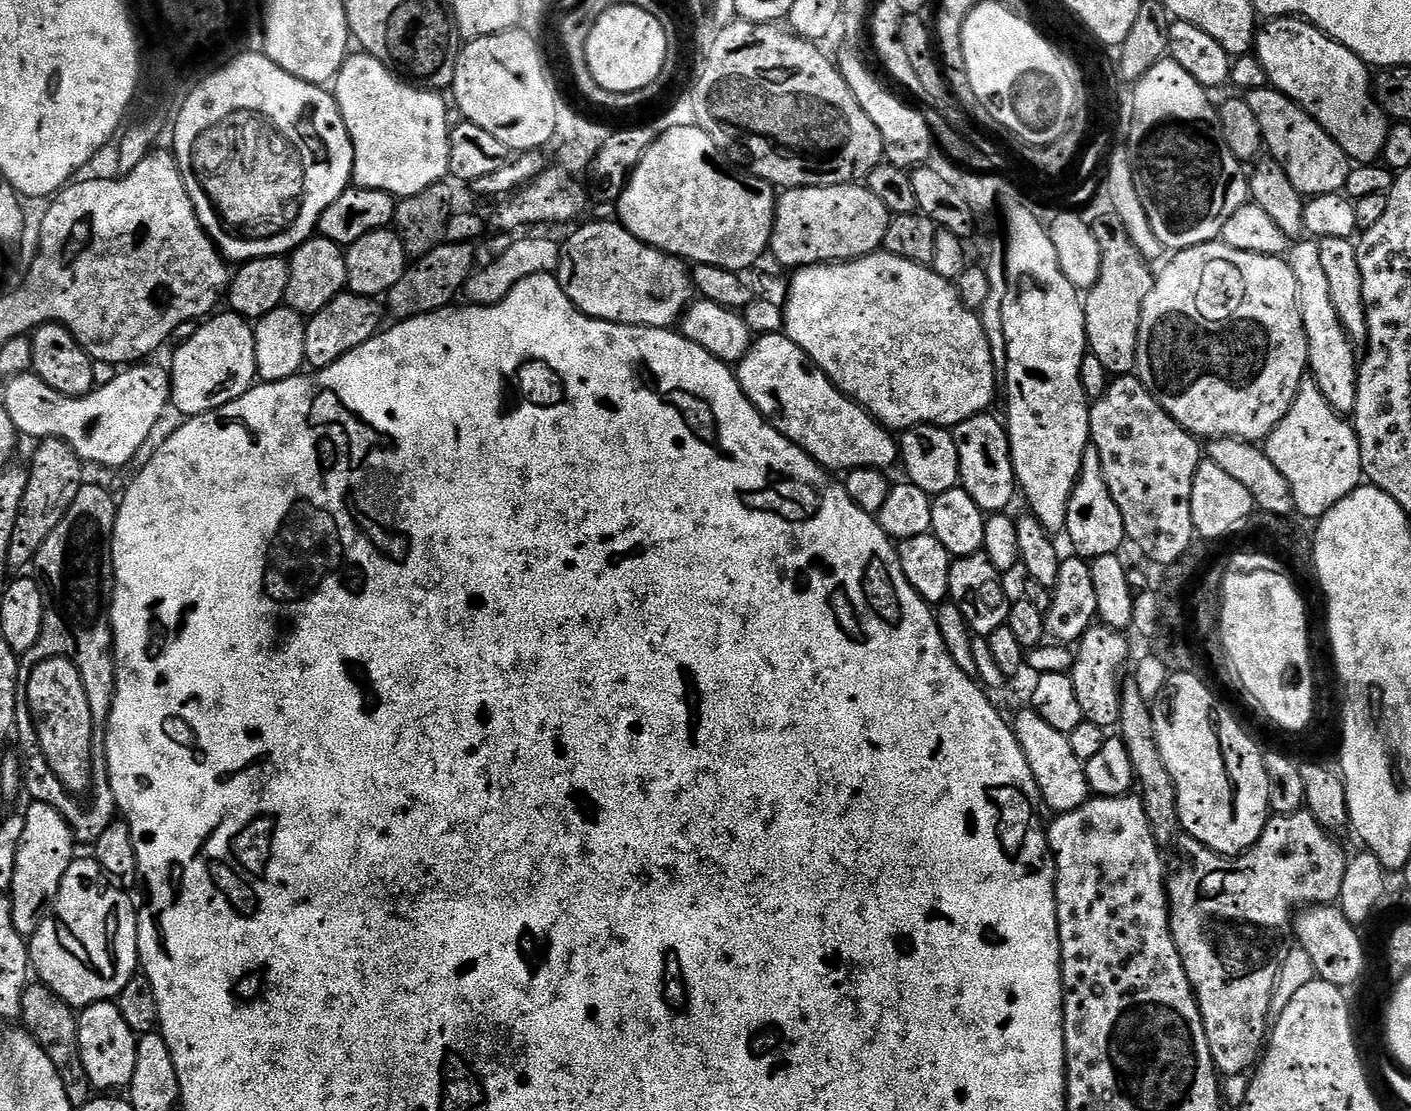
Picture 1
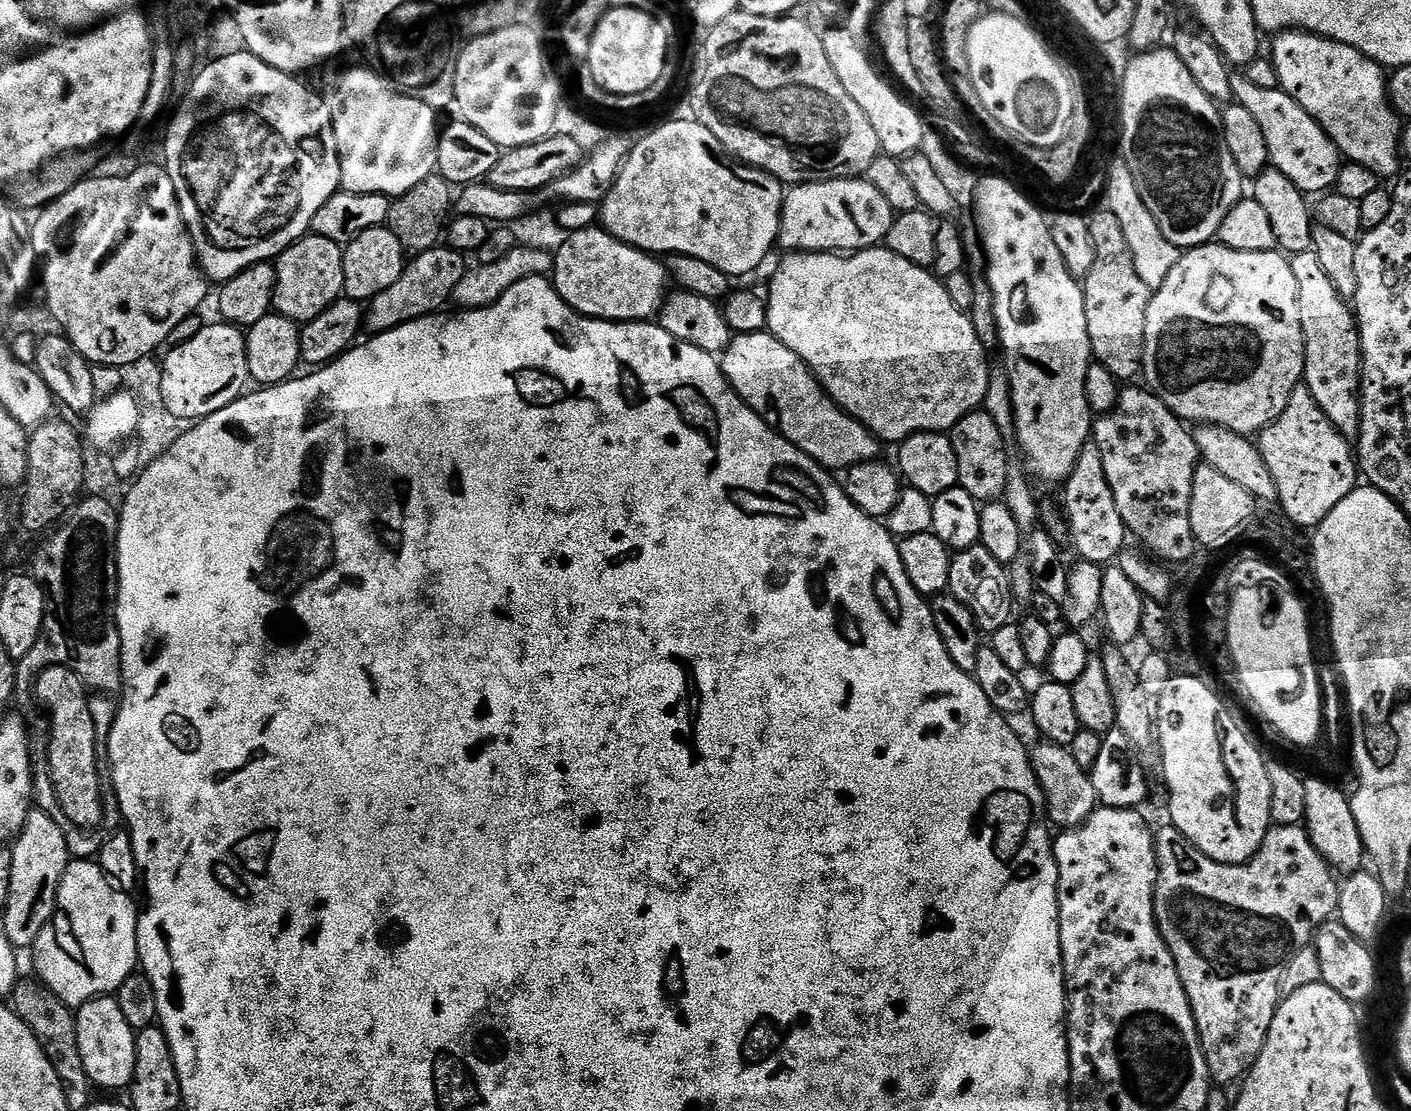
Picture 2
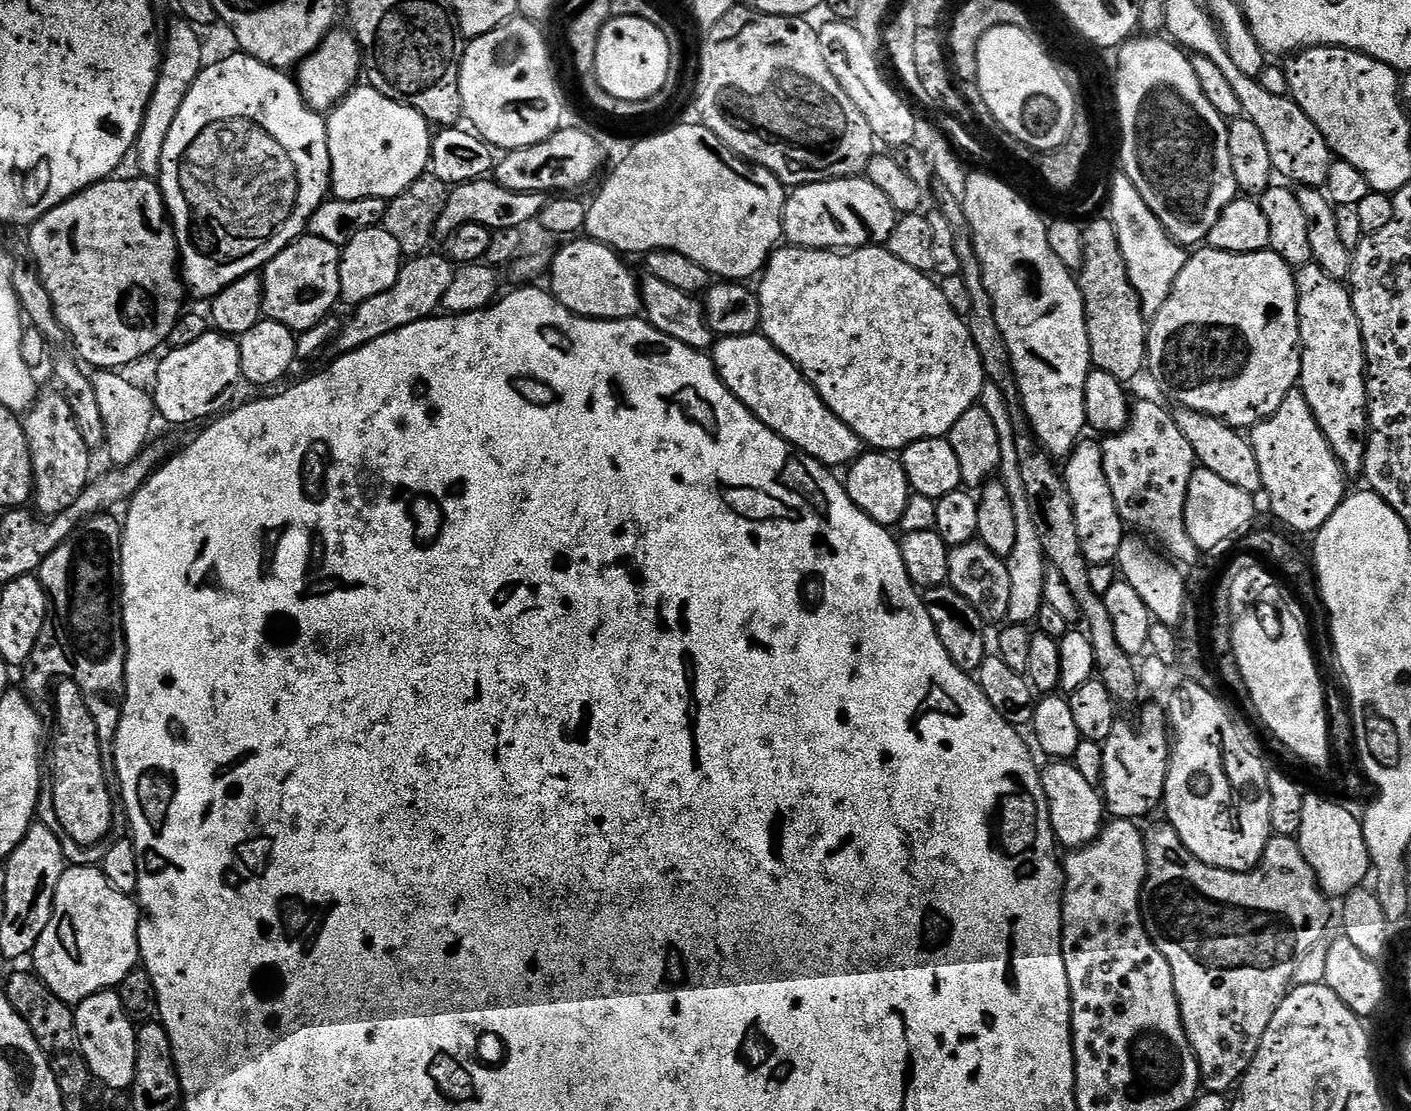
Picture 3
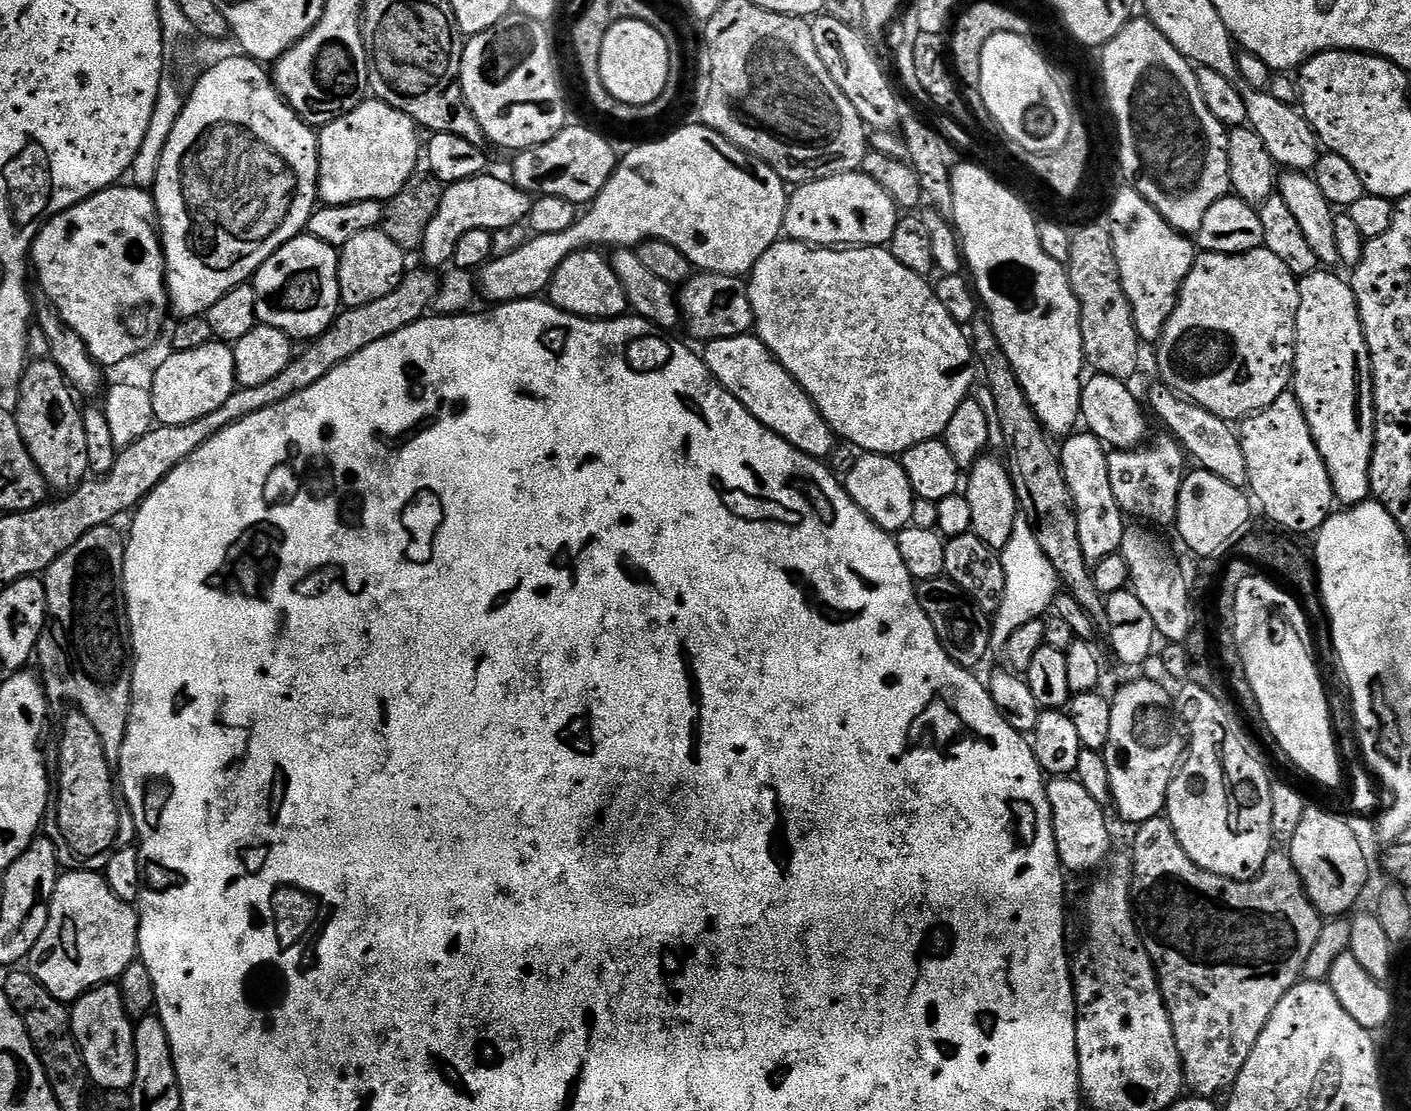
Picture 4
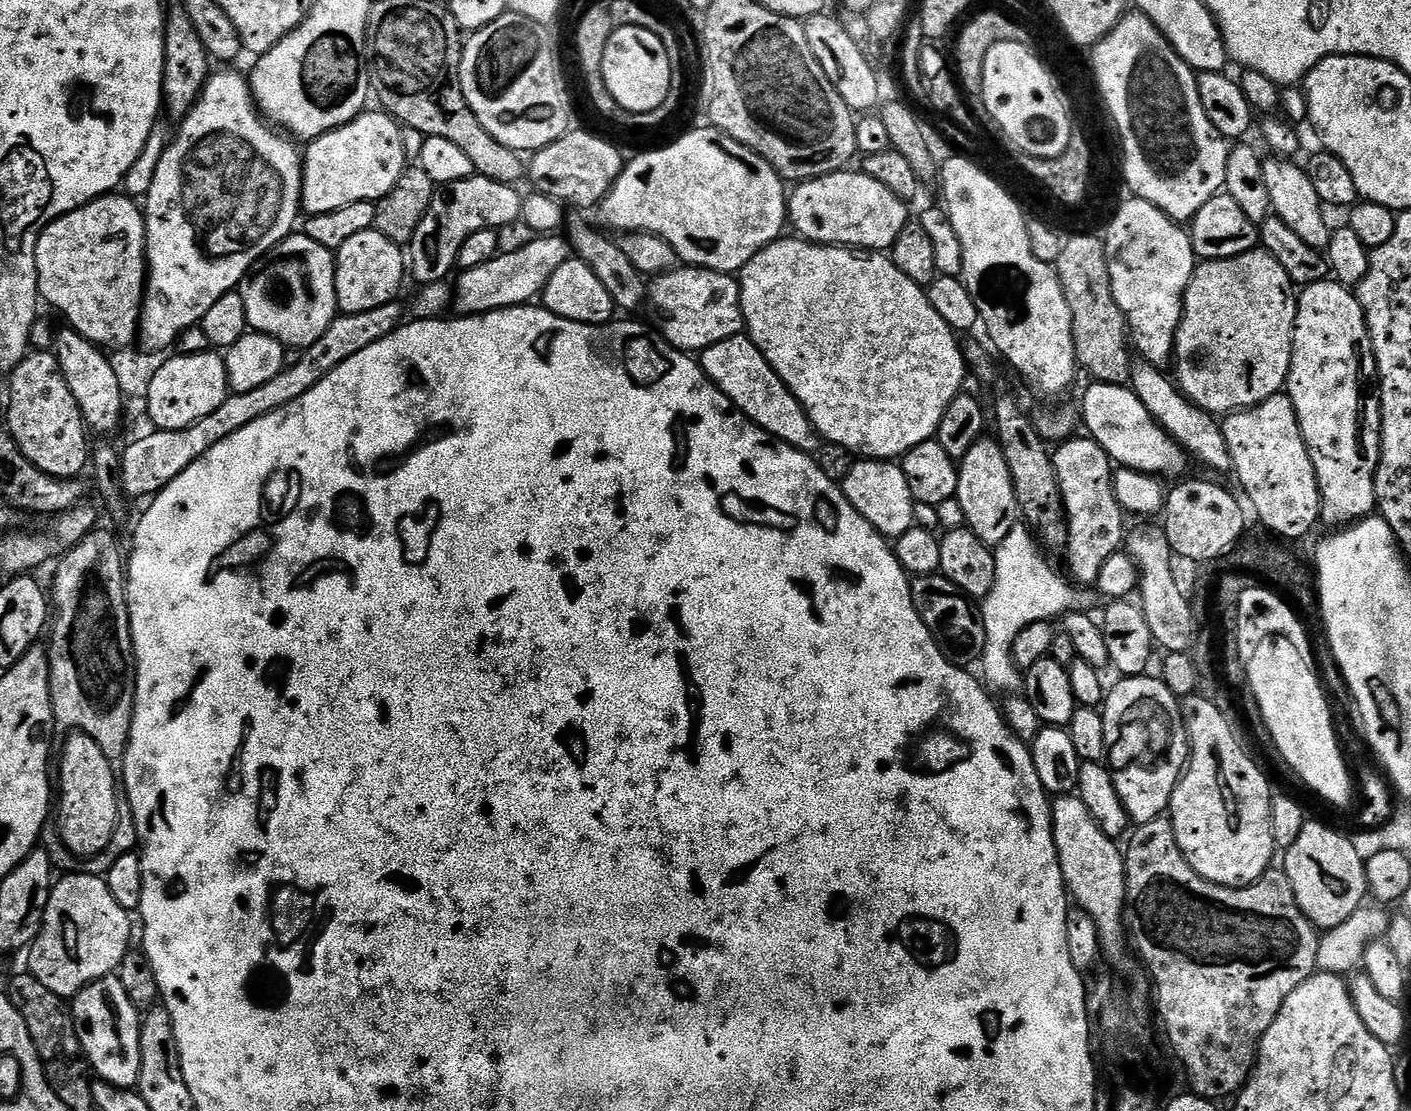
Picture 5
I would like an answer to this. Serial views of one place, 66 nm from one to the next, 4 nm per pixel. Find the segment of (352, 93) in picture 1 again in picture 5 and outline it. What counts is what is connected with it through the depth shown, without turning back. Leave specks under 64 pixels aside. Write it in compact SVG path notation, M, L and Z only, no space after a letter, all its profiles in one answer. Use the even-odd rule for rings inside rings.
M365 110L349 124L307 141L302 152L304 181L300 203L308 216L326 214L350 202L378 202L398 182L406 167L401 125L383 110Z

